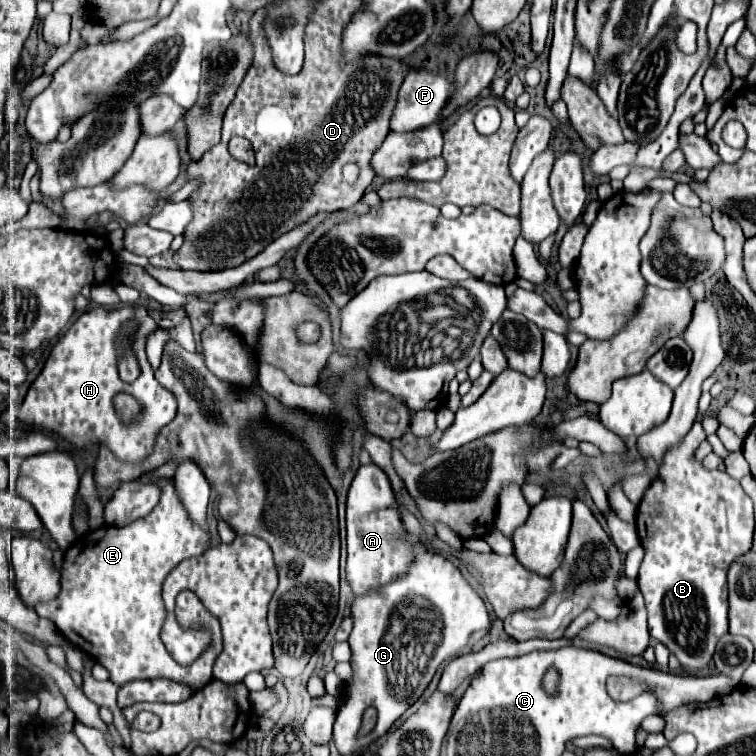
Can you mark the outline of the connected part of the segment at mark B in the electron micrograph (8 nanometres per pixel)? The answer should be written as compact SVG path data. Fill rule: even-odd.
M695 422L681 446L675 446L675 454L665 458L665 466L659 470L657 482L653 482L637 510L637 532L645 548L645 560L639 568L637 584L645 596L649 612L651 638L665 644L671 654L677 656L683 668L695 672L709 666L717 642L729 632L727 620L727 570L731 562L751 550L753 546L753 500L745 494L741 484L729 474L719 470L705 470L701 462L693 462L693 450L705 440L701 422Z

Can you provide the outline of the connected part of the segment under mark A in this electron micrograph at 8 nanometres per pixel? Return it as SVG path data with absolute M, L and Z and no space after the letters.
M373 462L359 466L347 494L347 582L353 594L365 594L367 588L383 586L405 572L411 554L395 536L397 530L403 530L403 524L387 474Z

